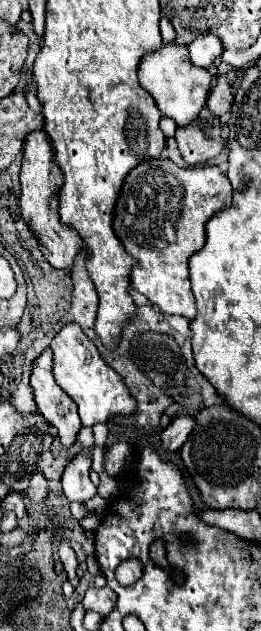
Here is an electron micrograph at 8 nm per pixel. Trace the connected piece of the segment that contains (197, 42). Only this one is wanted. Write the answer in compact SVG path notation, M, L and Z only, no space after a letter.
M202 35L194 39L190 45L190 61L198 67L210 67L216 57L222 55L222 43L218 41L216 35Z

